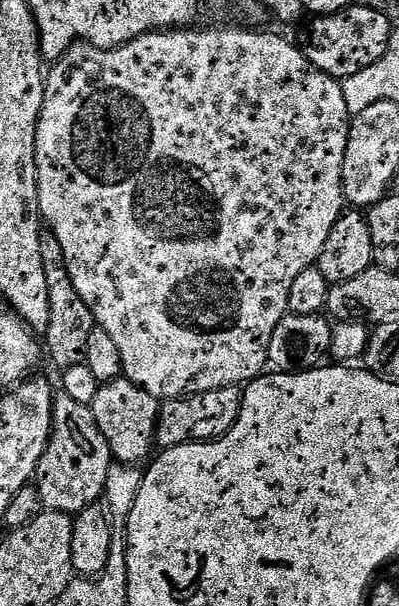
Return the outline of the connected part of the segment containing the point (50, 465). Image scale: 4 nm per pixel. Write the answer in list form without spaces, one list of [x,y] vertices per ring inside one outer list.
[[[60,393],[55,402],[55,422],[45,454],[36,472],[35,487],[43,499],[42,507],[50,512],[78,514],[98,503],[105,492],[108,474],[114,463],[108,439],[101,433],[90,407]]]

